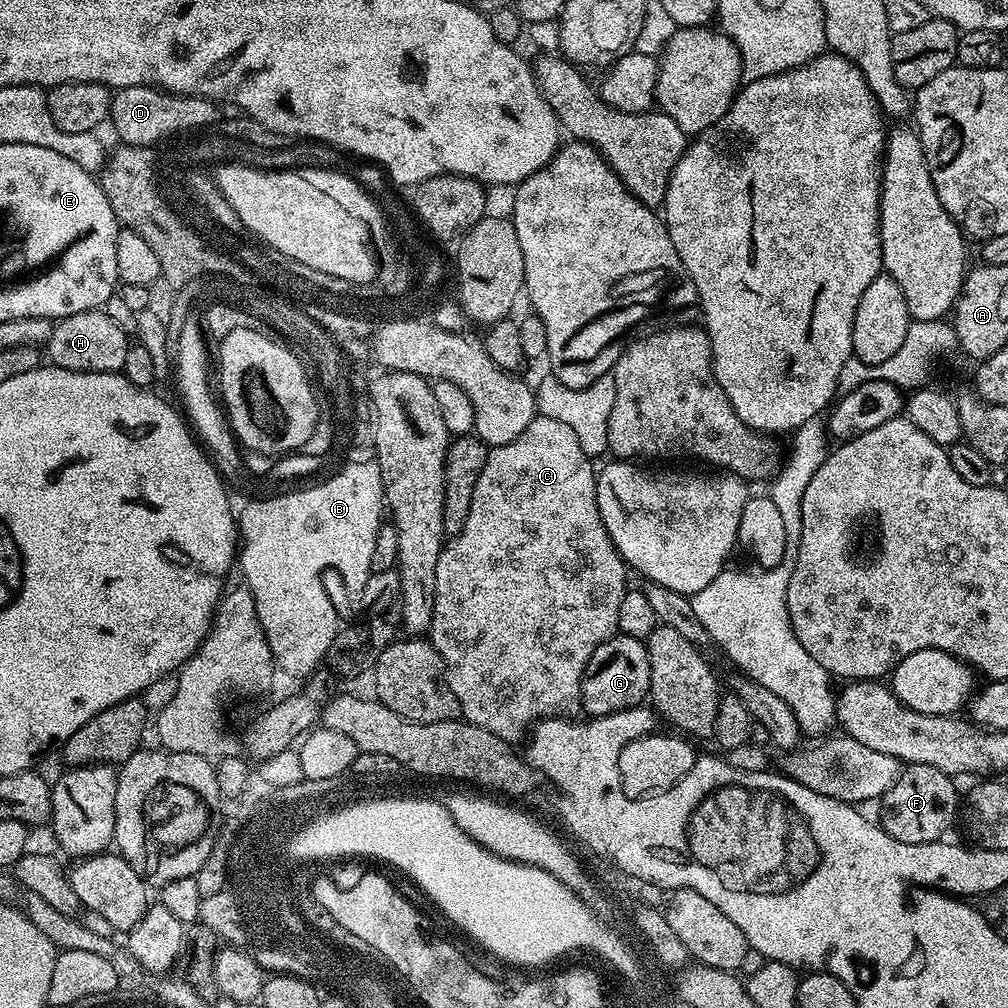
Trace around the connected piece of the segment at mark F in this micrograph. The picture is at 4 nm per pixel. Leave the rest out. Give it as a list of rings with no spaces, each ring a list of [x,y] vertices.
[[[909,764],[900,776],[878,800],[880,816],[878,823],[898,842],[911,844],[935,844],[952,824],[956,812],[956,784],[953,777],[947,776],[934,766]]]

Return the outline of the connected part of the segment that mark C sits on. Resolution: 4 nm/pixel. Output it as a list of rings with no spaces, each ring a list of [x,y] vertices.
[[[537,415],[512,442],[506,442],[489,451],[486,466],[482,466],[482,474],[478,474],[478,482],[474,486],[474,498],[470,498],[470,514],[466,514],[466,522],[460,533],[445,543],[436,563],[436,593],[430,639],[444,664],[446,682],[450,690],[454,690],[454,698],[458,698],[463,719],[469,724],[490,730],[490,734],[507,740],[513,746],[519,745],[519,740],[521,739],[521,743],[537,722],[571,713],[568,711],[577,707],[580,683],[584,677],[586,662],[590,662],[590,654],[594,654],[594,650],[598,650],[602,642],[618,632],[618,606],[629,583],[629,573],[600,517],[596,501],[598,472],[595,467],[592,469],[592,464],[593,461],[578,444],[577,435],[566,423]]]

